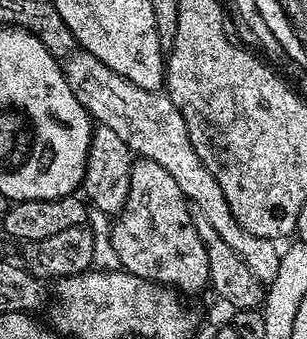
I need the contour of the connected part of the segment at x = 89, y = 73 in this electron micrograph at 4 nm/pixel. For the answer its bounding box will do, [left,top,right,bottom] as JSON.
[64,49,280,281]

